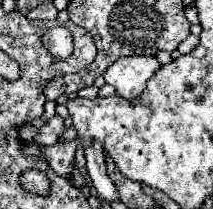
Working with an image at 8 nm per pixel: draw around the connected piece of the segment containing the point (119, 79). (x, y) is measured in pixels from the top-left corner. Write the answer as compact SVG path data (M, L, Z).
M154 56L120 58L104 72L104 80L106 84L114 86L122 98L132 100L136 94L140 94L140 90L146 88L146 82L156 74L160 66L162 64Z

